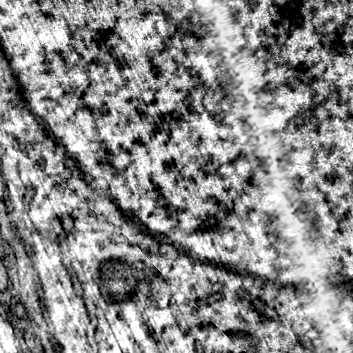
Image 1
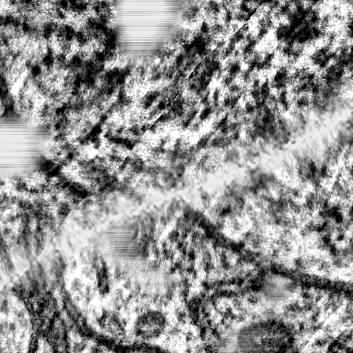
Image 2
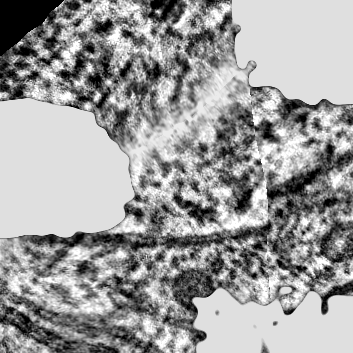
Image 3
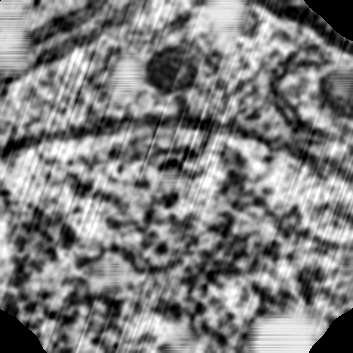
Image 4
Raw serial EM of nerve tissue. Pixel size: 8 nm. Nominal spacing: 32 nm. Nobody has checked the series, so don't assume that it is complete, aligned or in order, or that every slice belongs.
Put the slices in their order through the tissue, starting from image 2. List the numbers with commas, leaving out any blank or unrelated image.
2, 4, 3, 1

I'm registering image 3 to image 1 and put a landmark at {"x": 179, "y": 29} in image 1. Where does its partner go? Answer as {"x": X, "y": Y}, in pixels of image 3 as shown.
{"x": 79, "y": 79}

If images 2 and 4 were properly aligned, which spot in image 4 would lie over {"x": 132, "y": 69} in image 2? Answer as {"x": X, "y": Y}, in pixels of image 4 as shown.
{"x": 74, "y": 256}

